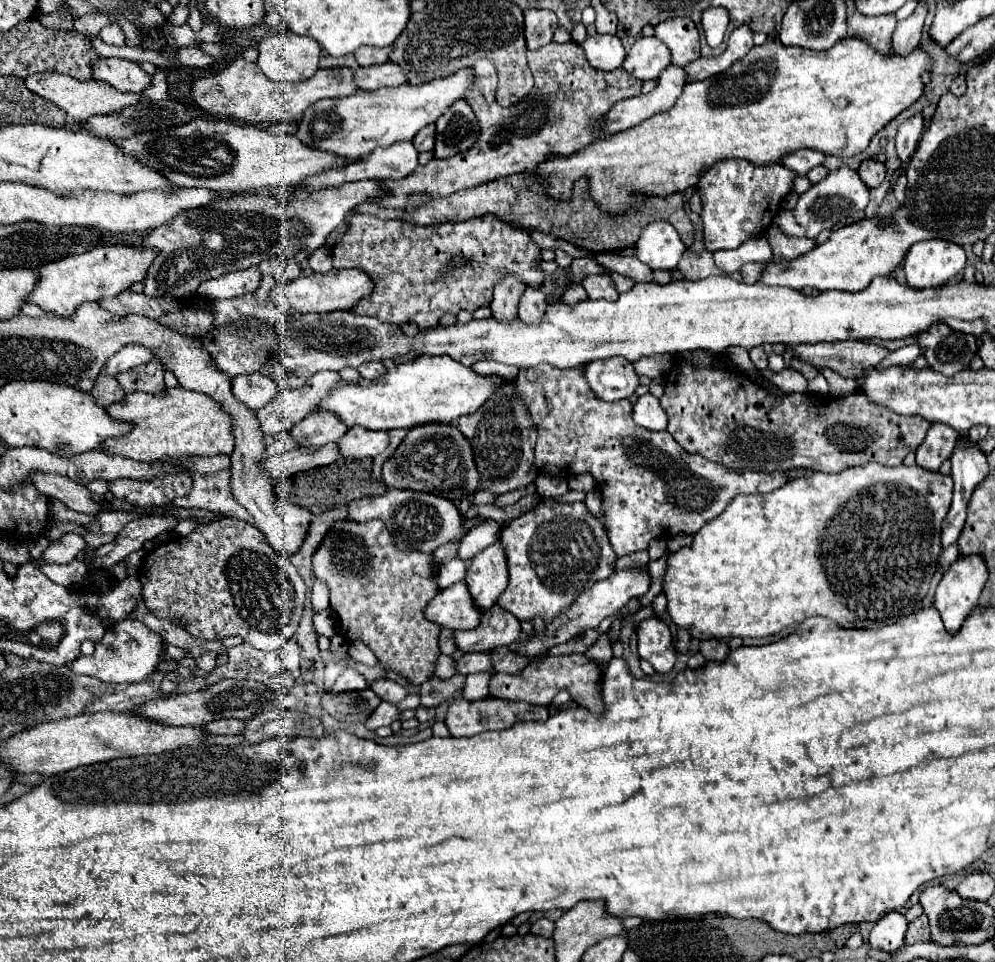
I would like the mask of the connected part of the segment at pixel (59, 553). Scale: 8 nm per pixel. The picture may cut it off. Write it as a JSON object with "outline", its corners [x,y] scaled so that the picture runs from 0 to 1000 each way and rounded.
{"outline":[[[67,554],[59,562],[51,564],[49,571],[43,575],[43,581],[49,585],[71,585],[79,573],[87,571],[87,562],[83,556]]]}

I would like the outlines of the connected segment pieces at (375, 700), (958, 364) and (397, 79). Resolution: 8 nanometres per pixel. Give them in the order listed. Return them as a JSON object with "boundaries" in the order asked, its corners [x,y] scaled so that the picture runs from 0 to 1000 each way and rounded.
{"boundaries":[[[[369,714],[363,718],[345,718],[345,720],[325,720],[325,737],[347,752],[367,752],[371,743],[381,735],[383,727]]],[[[940,336],[924,346],[924,361],[936,384],[948,390],[960,390],[982,369],[982,352],[974,346],[960,346],[956,340]]],[[[387,63],[385,68],[361,70],[357,74],[357,86],[367,95],[379,95],[381,90],[399,90],[407,86],[407,74],[395,63]]]]}

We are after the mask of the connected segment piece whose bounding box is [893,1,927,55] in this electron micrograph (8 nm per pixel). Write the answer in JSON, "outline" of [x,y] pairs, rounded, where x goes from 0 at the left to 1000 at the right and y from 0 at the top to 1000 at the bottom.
{"outline":[[[924,1],[922,9],[918,11],[918,16],[912,18],[910,22],[902,24],[902,30],[897,34],[897,53],[899,55],[912,57],[924,47],[930,18],[932,18],[932,3]]]}

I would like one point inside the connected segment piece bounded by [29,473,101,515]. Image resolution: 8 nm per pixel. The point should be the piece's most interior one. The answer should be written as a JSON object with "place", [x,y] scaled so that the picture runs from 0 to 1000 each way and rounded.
{"place":[74,515]}

